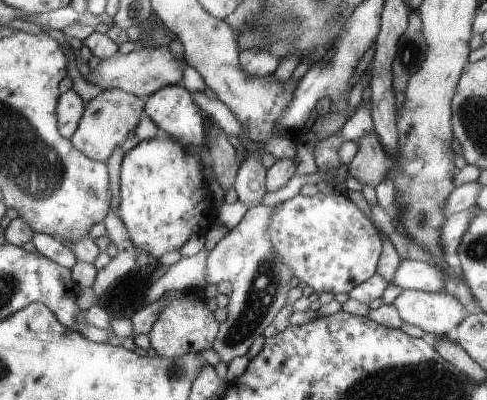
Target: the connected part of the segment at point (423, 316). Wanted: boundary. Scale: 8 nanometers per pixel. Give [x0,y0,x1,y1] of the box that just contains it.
[392,290,468,336]

